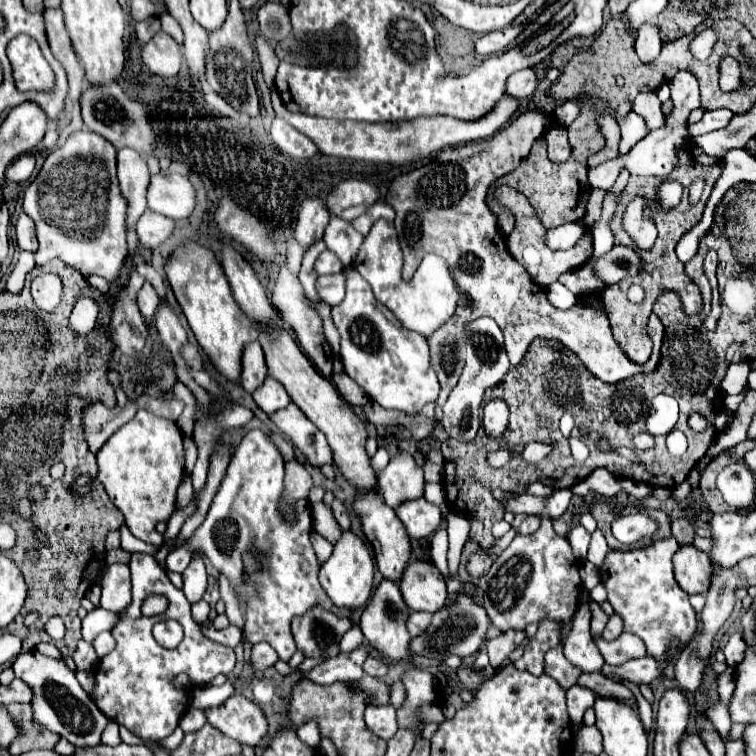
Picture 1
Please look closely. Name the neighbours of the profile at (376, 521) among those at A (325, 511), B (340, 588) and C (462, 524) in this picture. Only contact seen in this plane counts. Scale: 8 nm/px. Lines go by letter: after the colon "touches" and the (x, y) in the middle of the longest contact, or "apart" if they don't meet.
A: apart
B: touches (373, 557)
C: apart

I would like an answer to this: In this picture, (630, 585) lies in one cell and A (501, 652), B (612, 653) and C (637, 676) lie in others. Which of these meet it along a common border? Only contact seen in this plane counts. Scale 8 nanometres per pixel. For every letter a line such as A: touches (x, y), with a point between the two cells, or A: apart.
A: apart
B: touches (640, 639)
C: touches (653, 657)

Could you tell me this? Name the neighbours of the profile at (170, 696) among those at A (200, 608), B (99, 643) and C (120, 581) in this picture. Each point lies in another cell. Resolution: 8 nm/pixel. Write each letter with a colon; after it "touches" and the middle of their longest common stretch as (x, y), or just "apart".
A: touches (192, 616)
B: touches (114, 646)
C: touches (131, 589)

